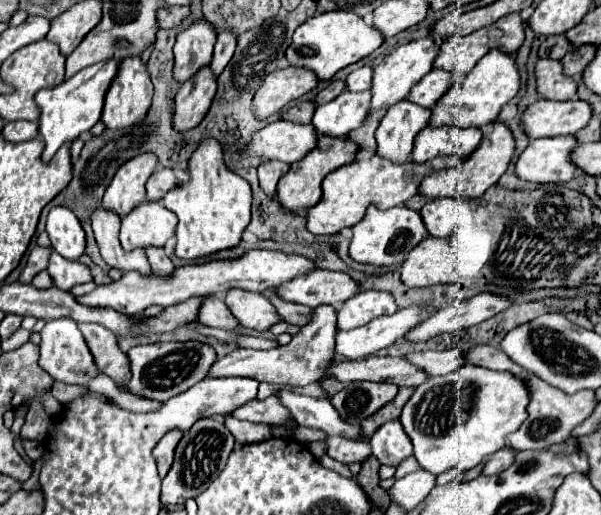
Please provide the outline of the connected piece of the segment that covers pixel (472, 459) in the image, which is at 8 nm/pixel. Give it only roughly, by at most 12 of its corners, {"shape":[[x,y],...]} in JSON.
{"shape":[[464,363],[402,409],[422,469],[468,471],[526,421],[530,389]]}

